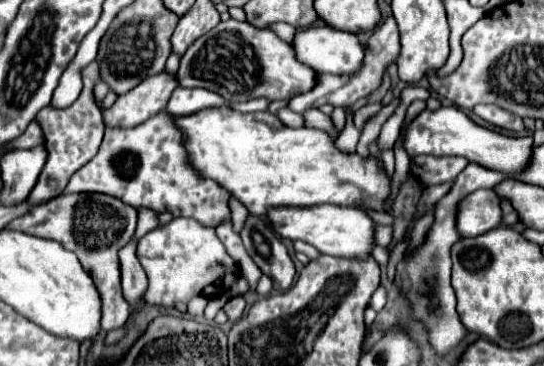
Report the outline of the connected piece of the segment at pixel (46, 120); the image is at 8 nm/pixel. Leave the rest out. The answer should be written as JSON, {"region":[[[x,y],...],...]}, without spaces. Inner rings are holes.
{"region":[[[93,62],[83,70],[83,90],[81,96],[63,110],[55,110],[55,108],[43,108],[37,114],[37,120],[43,128],[45,134],[45,150],[47,150],[47,162],[39,174],[39,180],[35,184],[35,188],[29,194],[29,204],[41,204],[47,202],[55,196],[59,196],[69,178],[81,168],[85,166],[99,150],[99,144],[103,140],[103,130],[105,130],[105,122],[103,122],[103,114],[97,108],[95,100],[93,100],[93,86],[95,82],[99,82],[99,66]]]}

